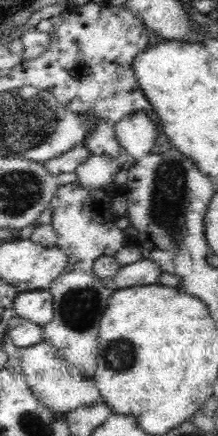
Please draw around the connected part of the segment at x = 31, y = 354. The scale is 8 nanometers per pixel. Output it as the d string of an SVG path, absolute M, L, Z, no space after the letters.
M40 341L32 347L20 348L19 359L30 389L51 411L66 415L73 409L103 401L96 380L82 375L80 371L67 364L50 343Z

